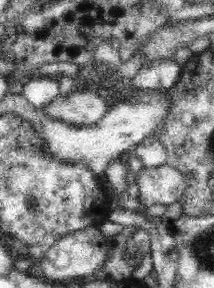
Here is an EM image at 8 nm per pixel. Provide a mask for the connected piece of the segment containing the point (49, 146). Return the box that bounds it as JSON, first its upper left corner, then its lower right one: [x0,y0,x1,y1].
[33,87,172,178]

